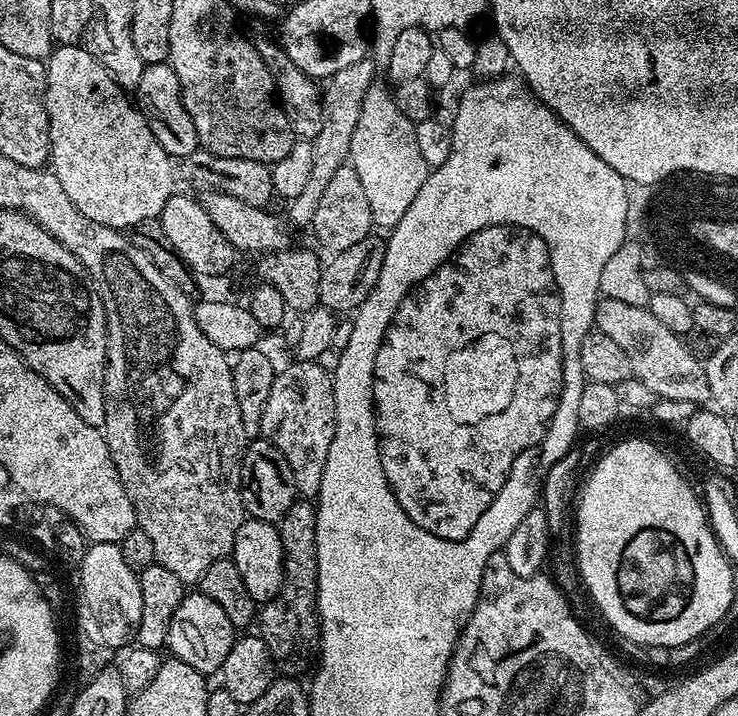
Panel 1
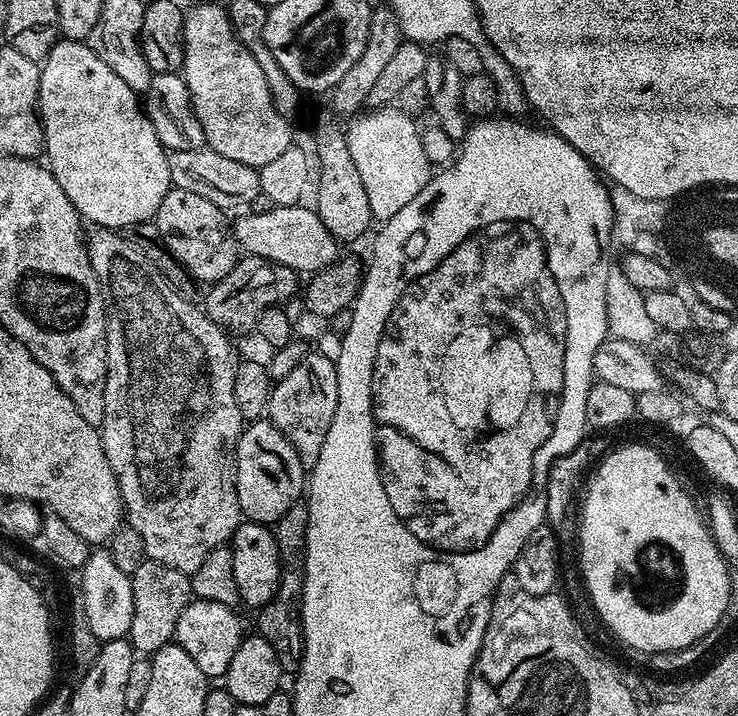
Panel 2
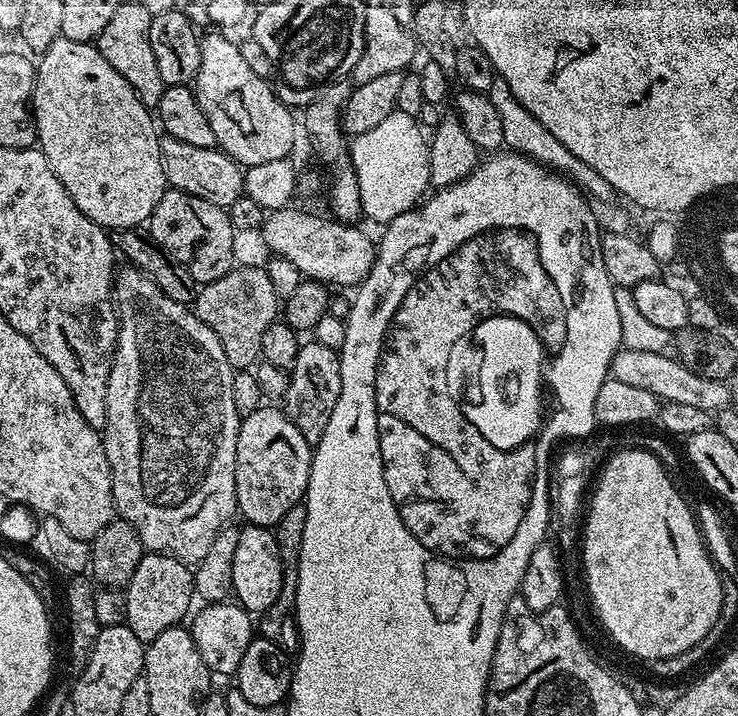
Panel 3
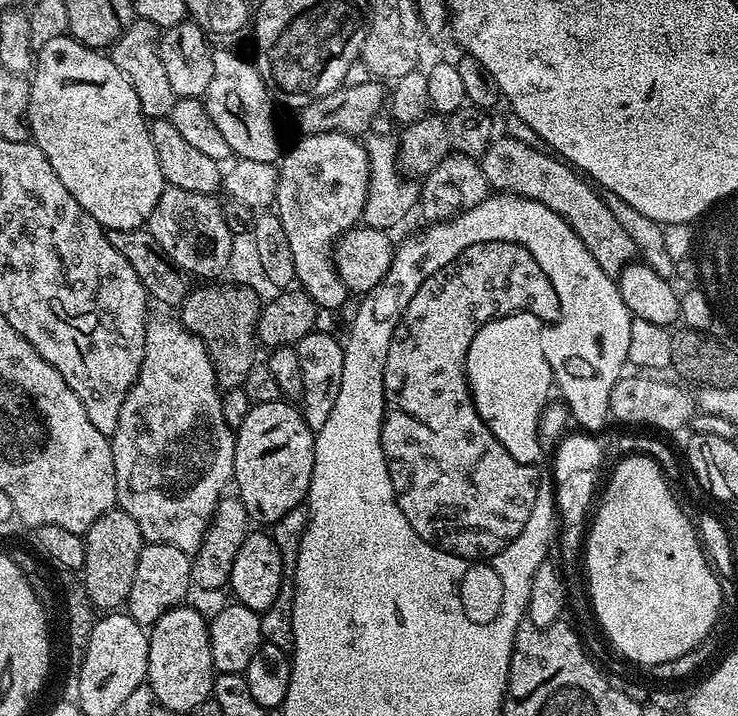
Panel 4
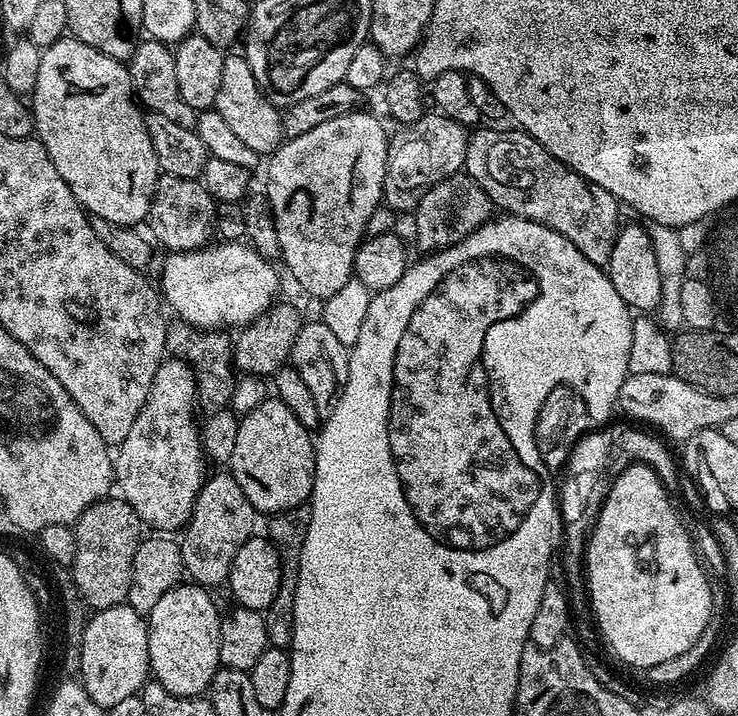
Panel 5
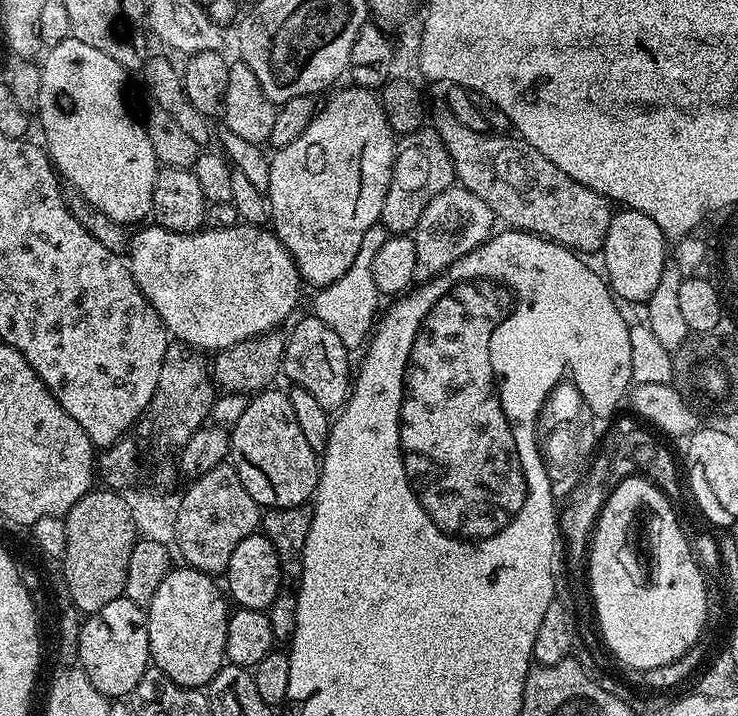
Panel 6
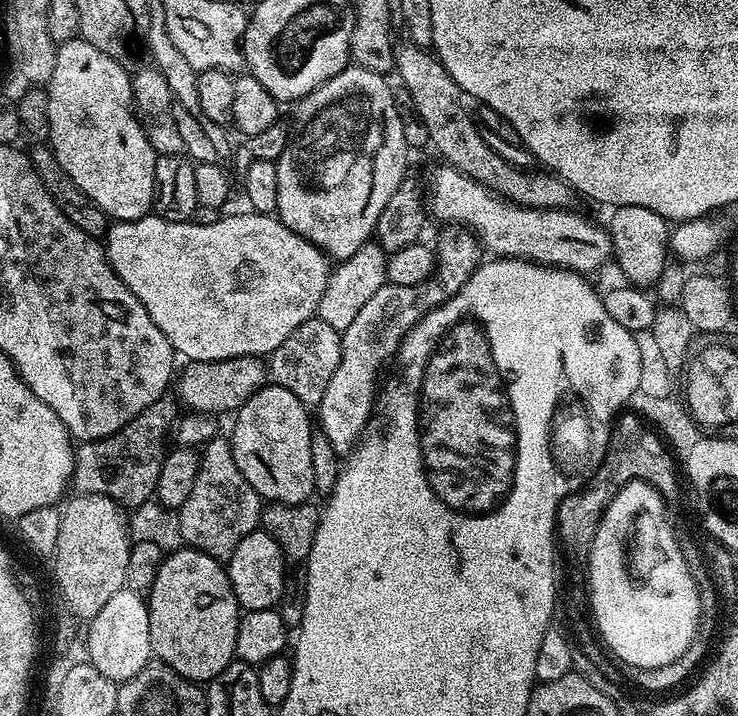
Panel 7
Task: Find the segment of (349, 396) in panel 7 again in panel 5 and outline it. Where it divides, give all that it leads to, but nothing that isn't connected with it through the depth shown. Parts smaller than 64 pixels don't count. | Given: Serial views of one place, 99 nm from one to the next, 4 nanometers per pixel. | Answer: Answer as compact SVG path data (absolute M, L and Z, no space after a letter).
M457 174L446 178L430 189L420 199L414 209L416 216L416 244L421 253L431 254L440 252L443 248L454 246L462 242L474 230L478 230L493 215L494 205L492 199L467 174Z

